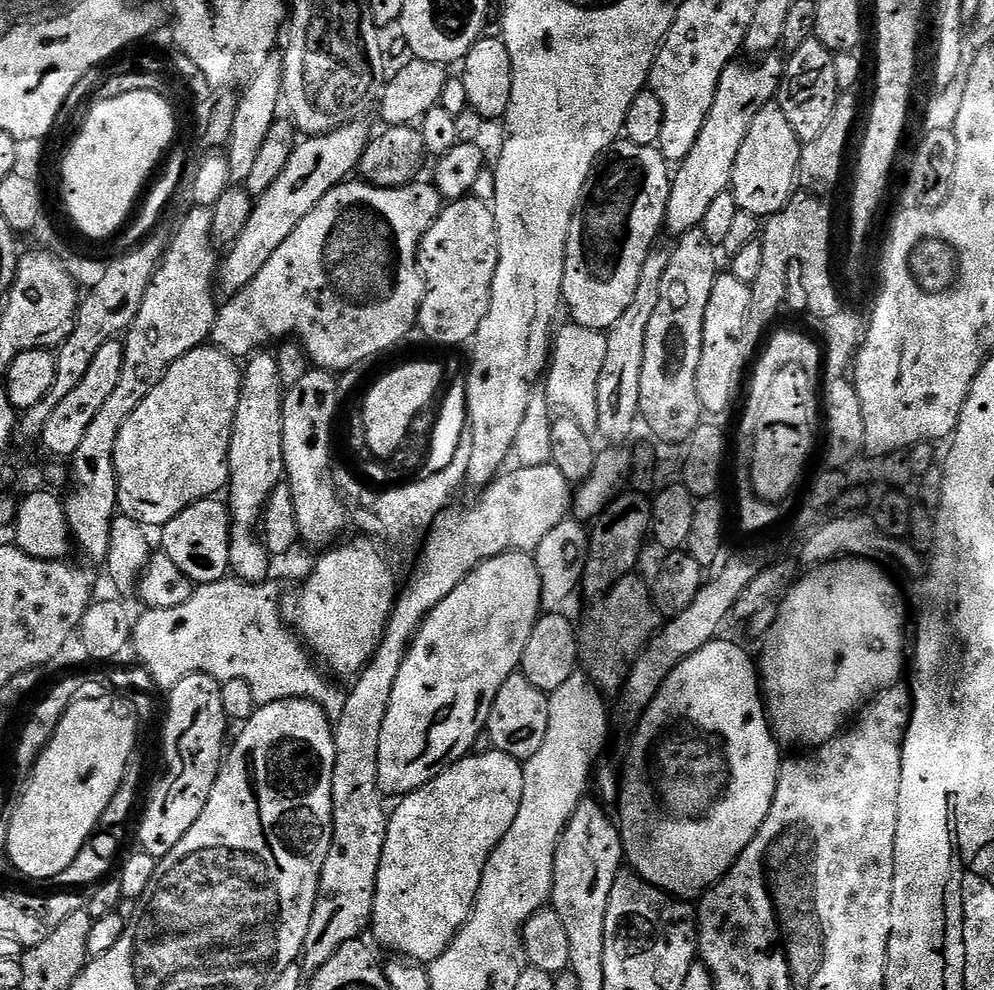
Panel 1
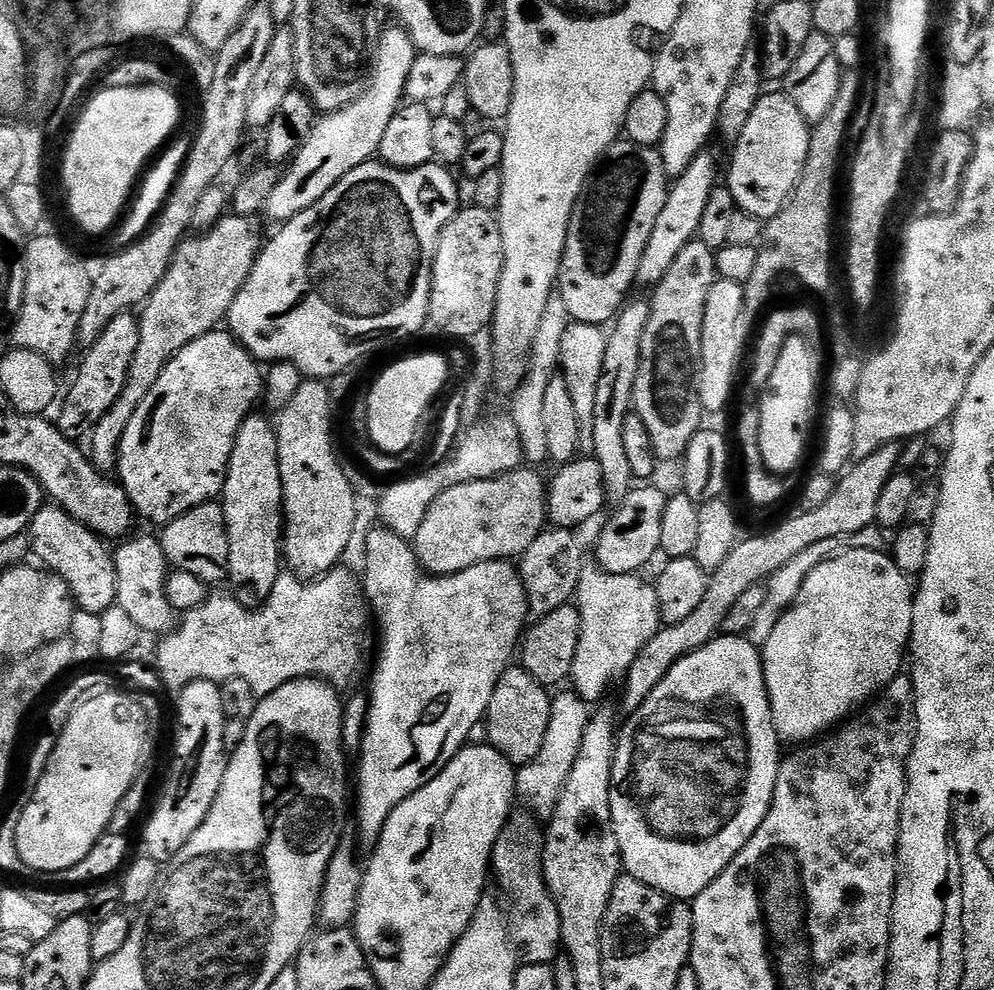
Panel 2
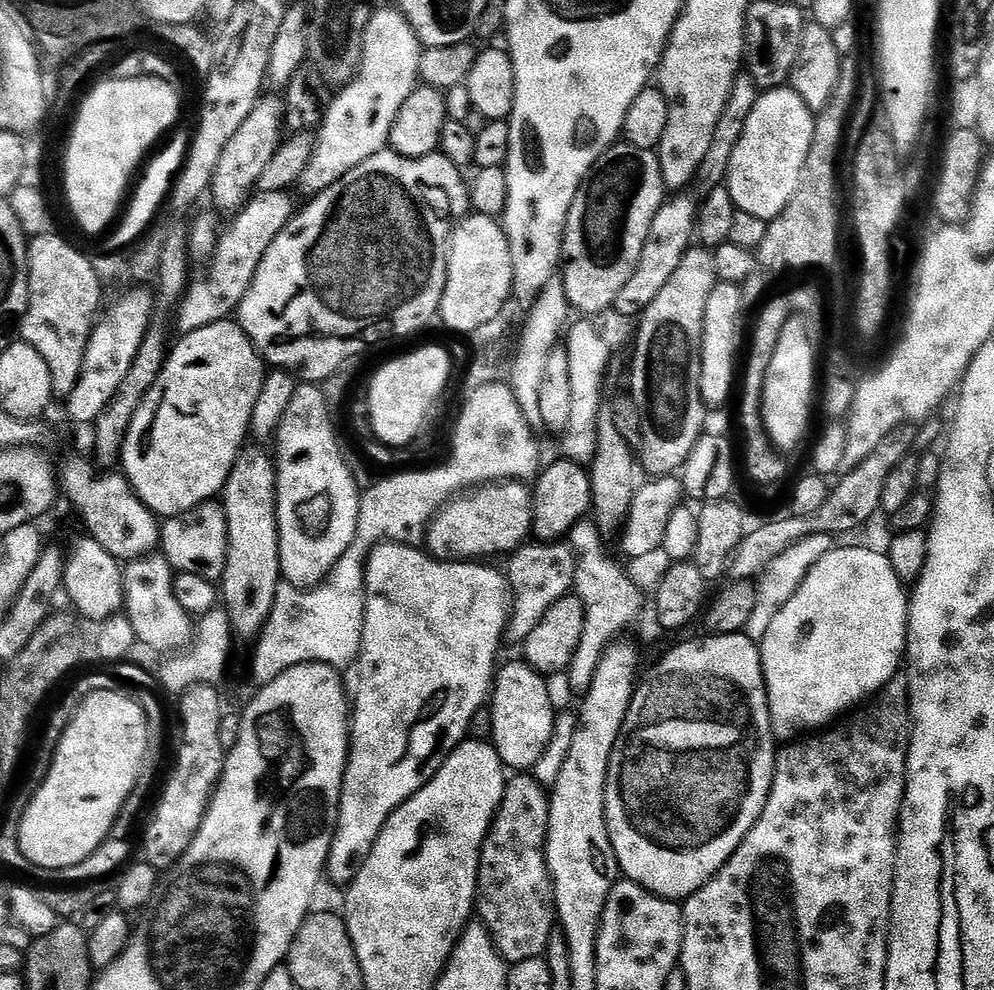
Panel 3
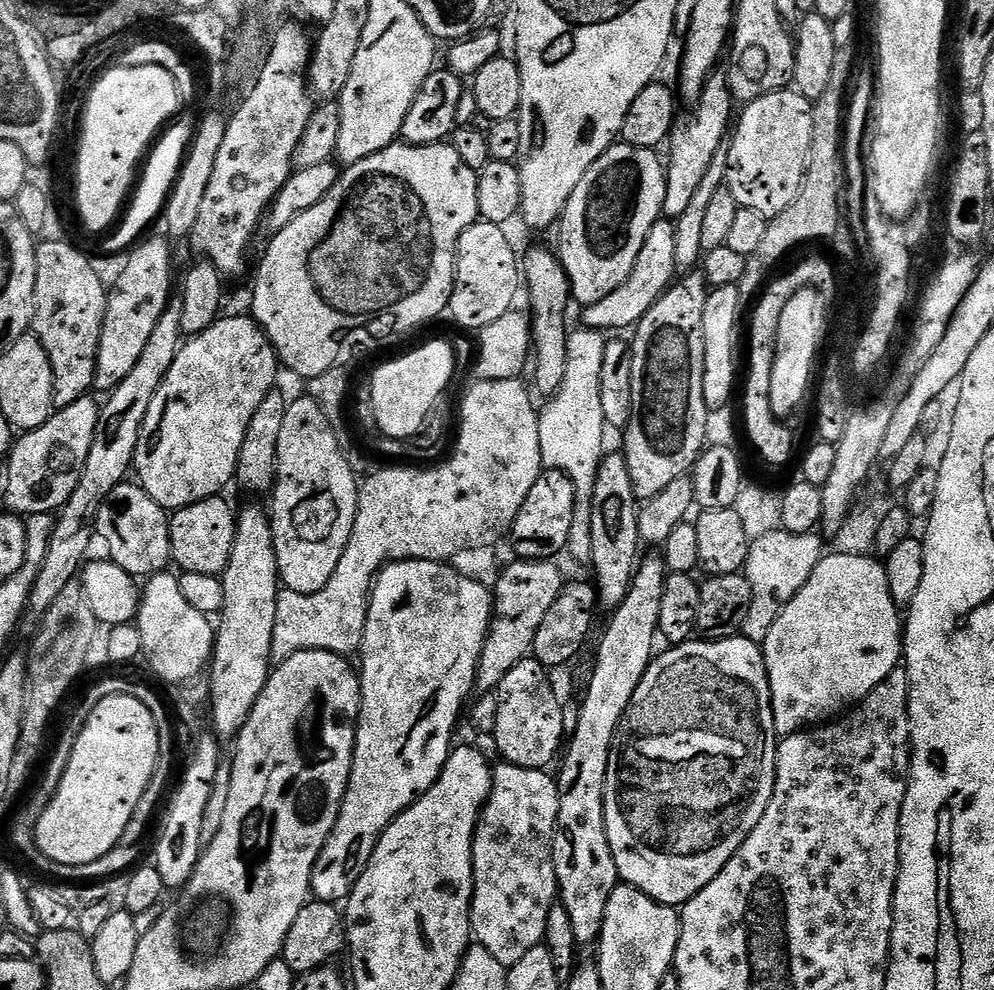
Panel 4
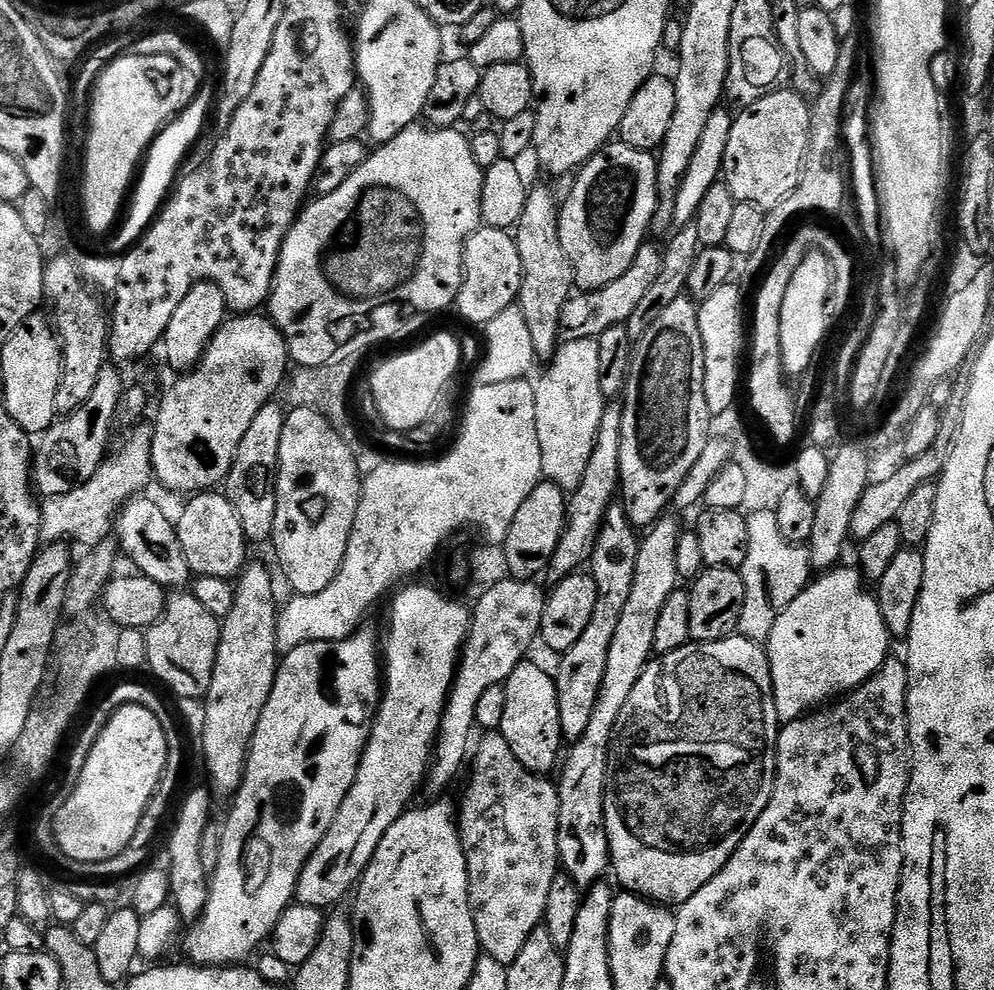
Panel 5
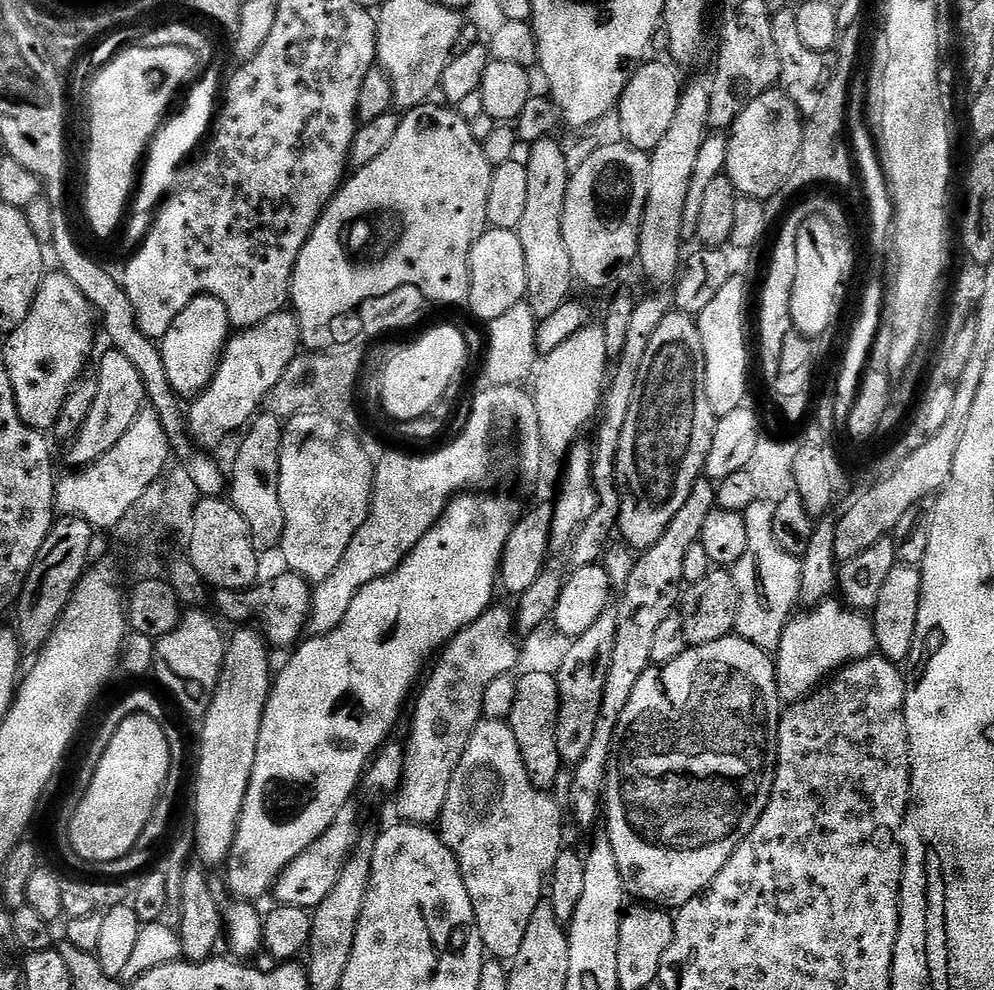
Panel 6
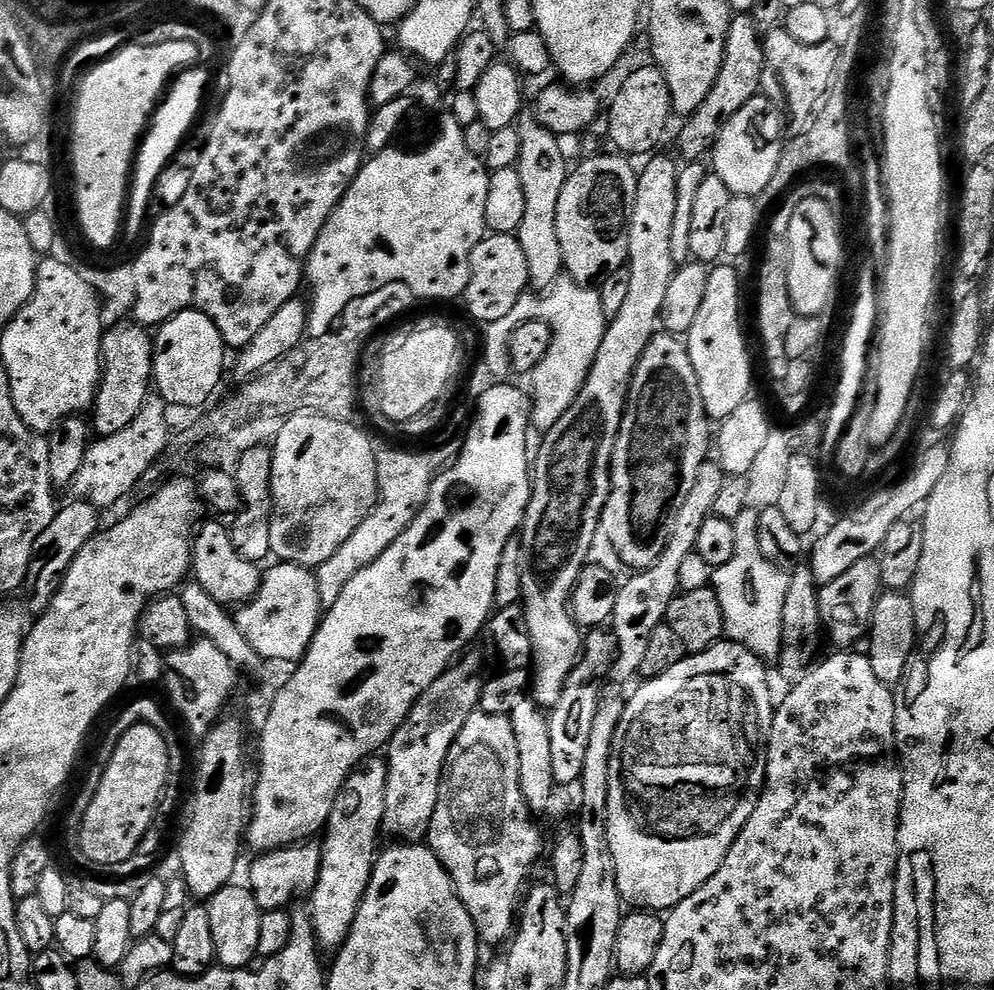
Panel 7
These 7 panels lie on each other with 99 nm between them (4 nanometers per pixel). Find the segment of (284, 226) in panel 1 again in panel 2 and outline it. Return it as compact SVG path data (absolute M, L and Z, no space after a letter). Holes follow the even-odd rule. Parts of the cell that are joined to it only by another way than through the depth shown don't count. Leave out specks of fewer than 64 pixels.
M395 27L386 29L380 36L380 45L377 48L375 45L374 67L371 69L364 93L354 102L350 102L350 106L337 112L329 112L323 118L317 119L312 126L312 132L306 137L304 144L292 156L287 165L288 173L285 176L283 173L277 179L264 209L265 216L278 222L277 224L287 223L302 210L309 209L314 203L320 201L339 180L346 178L346 174L350 174L350 170L369 163L379 153L380 146L384 142L386 126L390 126L394 114L399 112L402 107L402 101L405 99L406 78L410 74L410 66L414 66L418 55L414 42L408 37L403 27Z

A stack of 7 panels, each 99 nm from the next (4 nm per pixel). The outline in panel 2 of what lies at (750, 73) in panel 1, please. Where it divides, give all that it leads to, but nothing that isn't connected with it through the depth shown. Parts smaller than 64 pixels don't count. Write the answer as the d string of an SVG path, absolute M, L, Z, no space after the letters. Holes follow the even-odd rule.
M705 150L698 154L686 170L686 174L675 177L674 183L668 189L666 206L662 206L662 214L658 214L658 222L654 222L654 231L650 234L650 242L646 242L646 250L642 254L642 262L638 266L636 284L639 287L655 289L657 284L666 278L666 270L674 266L674 258L691 240L697 239L702 226L702 213L706 210L706 201L712 191L718 187L722 176L722 164L711 156L711 151Z

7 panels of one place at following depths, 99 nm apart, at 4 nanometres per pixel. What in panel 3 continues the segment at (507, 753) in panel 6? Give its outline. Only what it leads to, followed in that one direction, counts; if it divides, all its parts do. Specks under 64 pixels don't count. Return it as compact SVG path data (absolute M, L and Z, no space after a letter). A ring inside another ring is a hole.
M520 788L505 798L492 819L492 827L484 846L480 850L480 874L478 877L478 895L474 905L478 920L492 937L505 962L509 965L526 962L535 956L545 955L548 939L557 923L557 904L554 899L552 874L548 869L548 828L551 826L550 807L546 806L546 792L540 788Z

